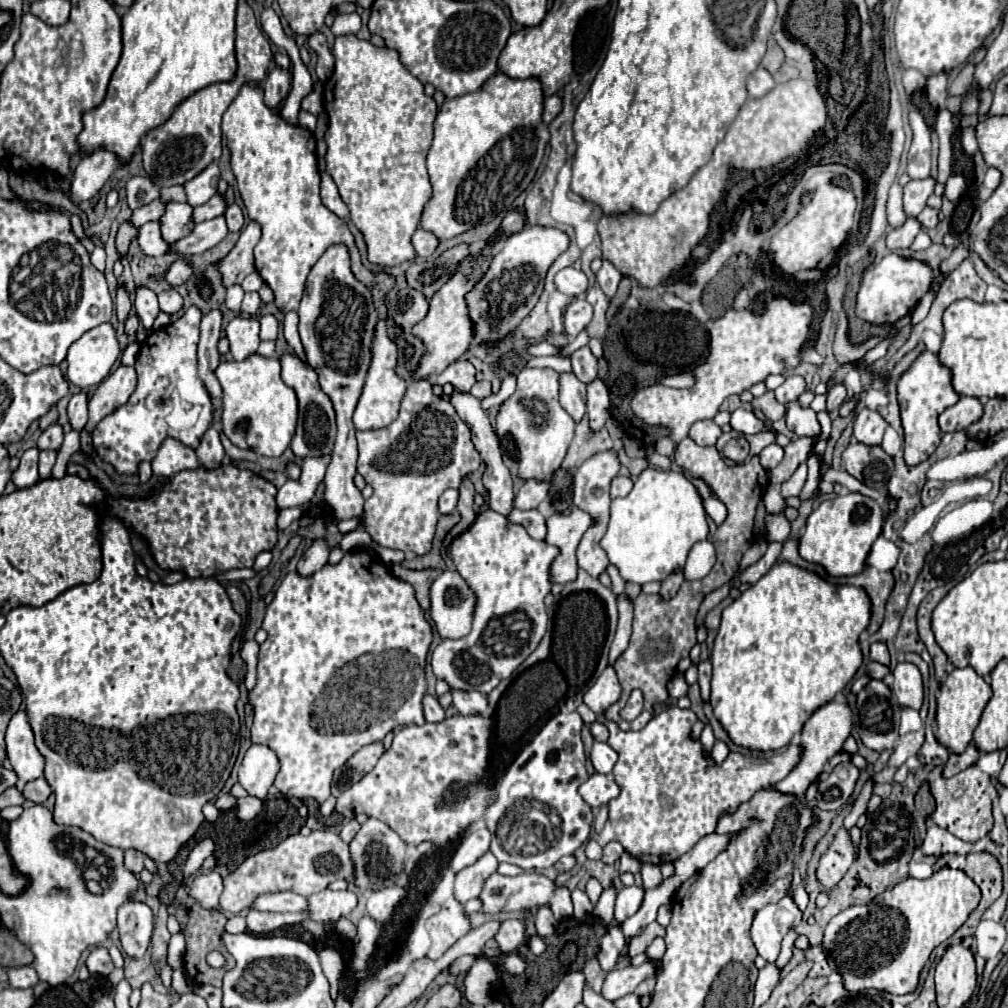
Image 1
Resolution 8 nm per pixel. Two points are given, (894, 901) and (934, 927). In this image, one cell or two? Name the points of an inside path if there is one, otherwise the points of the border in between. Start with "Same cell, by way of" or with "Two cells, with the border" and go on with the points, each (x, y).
Same cell, by way of (910, 894), (938, 926)

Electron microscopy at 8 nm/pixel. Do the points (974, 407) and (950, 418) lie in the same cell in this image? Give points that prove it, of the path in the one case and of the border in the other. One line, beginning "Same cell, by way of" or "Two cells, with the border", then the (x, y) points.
Same cell, by way of (955, 412)

